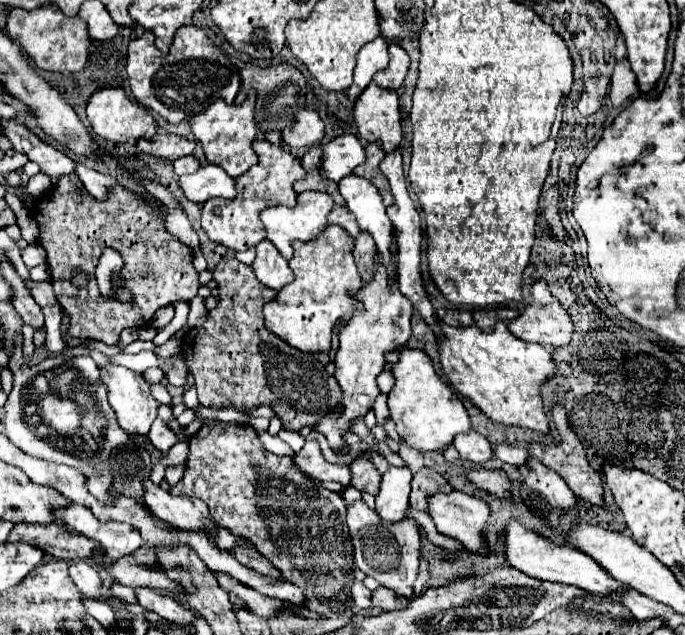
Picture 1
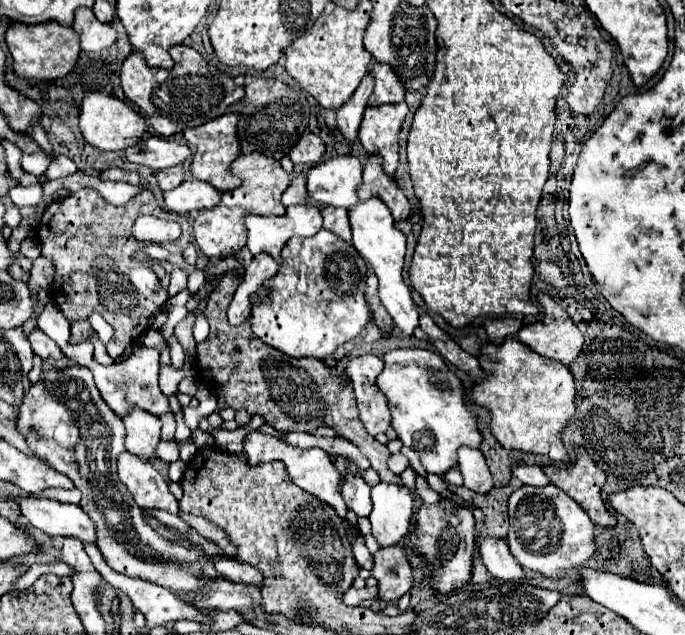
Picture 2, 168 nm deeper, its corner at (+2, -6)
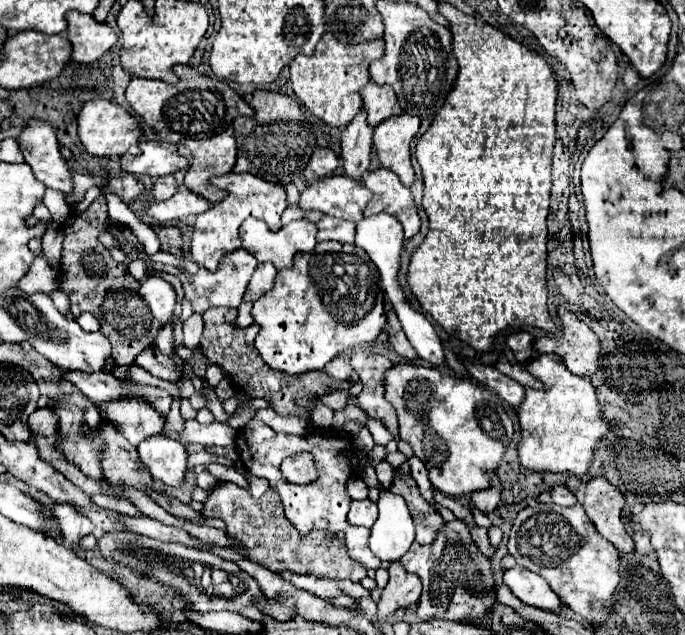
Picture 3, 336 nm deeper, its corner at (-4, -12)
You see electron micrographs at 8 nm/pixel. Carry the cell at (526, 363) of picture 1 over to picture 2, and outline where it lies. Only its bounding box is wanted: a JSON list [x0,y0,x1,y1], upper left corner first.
[472,338,576,464]

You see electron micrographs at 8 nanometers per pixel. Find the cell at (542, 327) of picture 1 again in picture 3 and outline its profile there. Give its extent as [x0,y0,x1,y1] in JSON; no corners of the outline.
[532,308,600,376]

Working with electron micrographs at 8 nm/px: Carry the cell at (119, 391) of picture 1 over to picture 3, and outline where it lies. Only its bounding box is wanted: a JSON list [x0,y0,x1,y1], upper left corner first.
[138,434,186,486]

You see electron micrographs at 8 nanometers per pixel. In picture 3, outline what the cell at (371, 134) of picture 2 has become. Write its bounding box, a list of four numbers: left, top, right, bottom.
[372,114,420,186]

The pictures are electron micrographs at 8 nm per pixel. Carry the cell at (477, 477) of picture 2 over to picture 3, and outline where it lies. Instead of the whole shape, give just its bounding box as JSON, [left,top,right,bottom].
[470,476,502,512]

